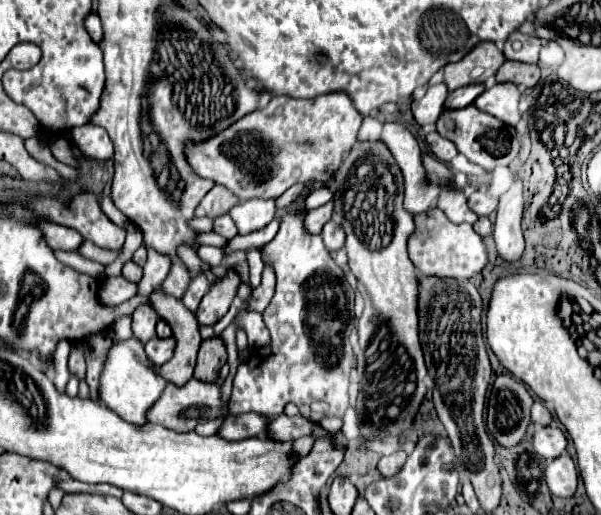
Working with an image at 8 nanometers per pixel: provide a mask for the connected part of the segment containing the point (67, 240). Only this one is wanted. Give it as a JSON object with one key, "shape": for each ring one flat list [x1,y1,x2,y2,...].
{"shape":[[39,216,39,226,37,226,43,236,45,236,45,242,53,248,53,250,65,250,65,252,75,252,83,238,77,230,71,230,71,228,65,228,61,224,55,224,55,222,49,222,45,218]]}

